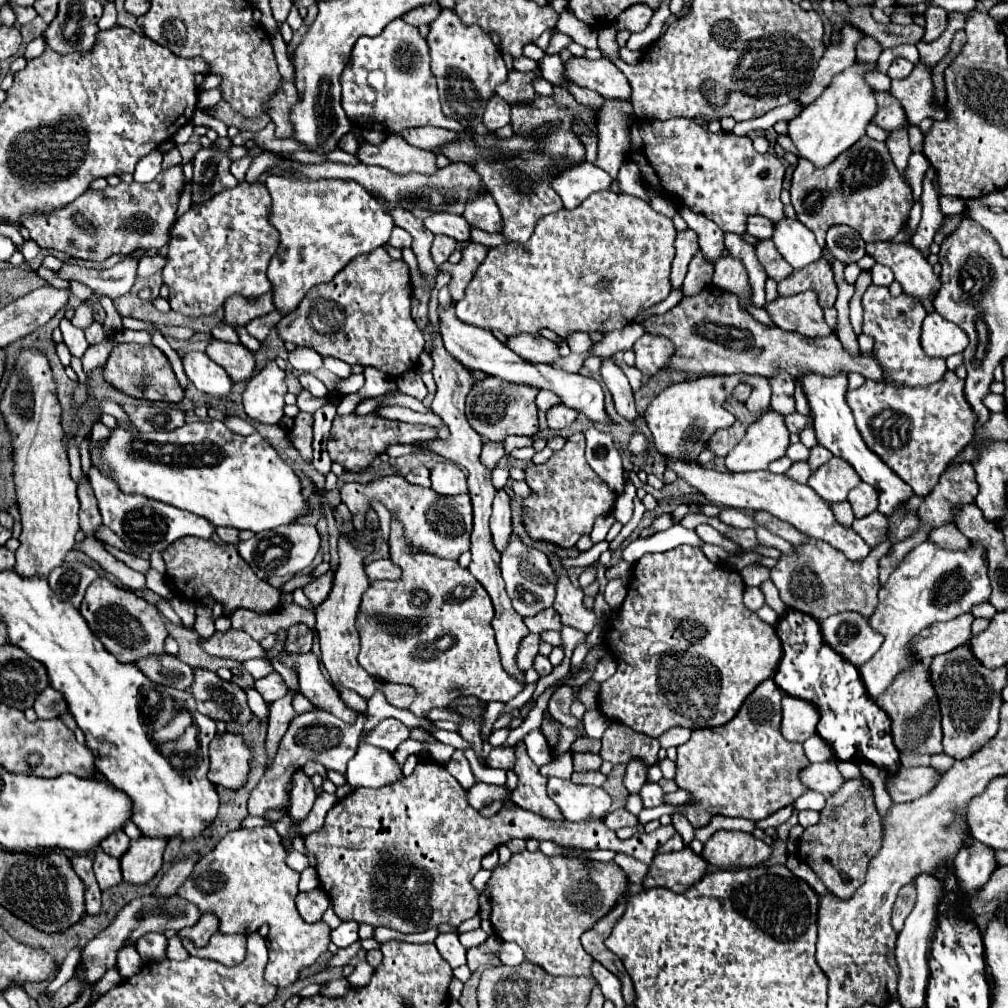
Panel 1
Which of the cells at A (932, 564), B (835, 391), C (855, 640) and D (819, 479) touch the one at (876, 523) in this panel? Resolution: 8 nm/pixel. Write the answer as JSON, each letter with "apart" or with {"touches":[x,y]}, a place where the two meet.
{"A":"apart","B":{"touches":[881,513]},"C":"apart","D":"apart"}

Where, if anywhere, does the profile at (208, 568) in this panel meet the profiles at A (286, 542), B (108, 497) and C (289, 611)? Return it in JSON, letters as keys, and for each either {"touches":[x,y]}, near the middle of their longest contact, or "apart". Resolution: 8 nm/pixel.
{"A":{"touches":[249,565]},"B":{"touches":[188,535]},"C":{"touches":[253,610]}}

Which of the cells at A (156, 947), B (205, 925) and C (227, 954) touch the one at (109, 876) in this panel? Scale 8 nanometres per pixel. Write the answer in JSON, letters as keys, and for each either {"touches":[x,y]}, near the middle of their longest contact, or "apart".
{"A":"apart","B":"apart","C":"apart"}

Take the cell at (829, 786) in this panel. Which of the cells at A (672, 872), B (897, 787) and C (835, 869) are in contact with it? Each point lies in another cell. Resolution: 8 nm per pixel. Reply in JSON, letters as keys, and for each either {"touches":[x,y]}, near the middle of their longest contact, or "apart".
{"A":"apart","B":"apart","C":{"touches":[836,790]}}

